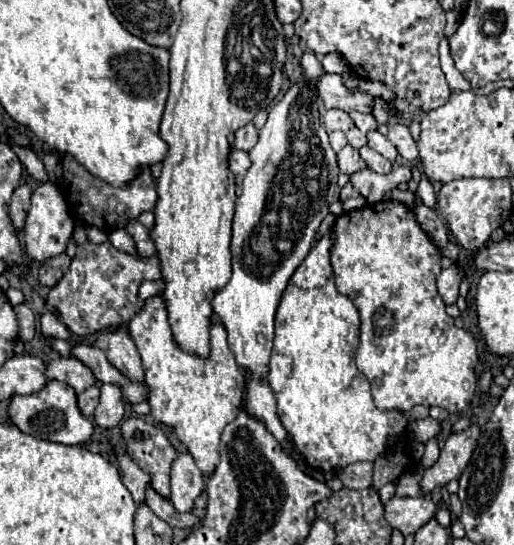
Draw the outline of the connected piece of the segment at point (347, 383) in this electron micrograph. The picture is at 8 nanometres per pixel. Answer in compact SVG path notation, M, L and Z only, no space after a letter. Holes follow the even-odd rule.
M326 233L314 247L312 251L306 255L306 259L298 265L298 269L294 271L294 275L290 277L288 281L288 287L282 295L282 301L278 305L278 311L276 311L276 337L274 337L274 347L272 347L272 353L270 353L270 361L268 361L268 385L276 397L276 413L284 425L284 429L294 437L294 443L296 443L296 449L304 455L306 463L314 469L320 469L320 471L332 471L336 467L346 467L350 463L356 463L356 461L372 461L374 463L374 489L380 489L384 483L388 481L394 481L398 479L406 467L412 465L412 459L408 457L406 453L406 439L404 439L404 431L406 431L406 417L400 413L400 411L380 411L376 409L374 401L372 401L372 393L370 393L370 383L366 381L366 377L356 369L356 363L354 363L354 355L356 355L356 349L358 349L358 341L360 341L360 315L358 315L358 309L354 307L354 303L336 291L336 285L334 285L334 279L332 279L332 265L330 265L330 249L334 245L334 233ZM388 437L398 437L396 441L396 449L392 453L386 455L386 441Z

